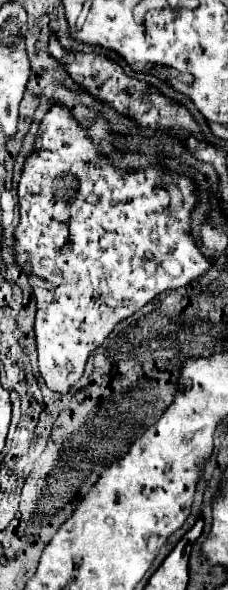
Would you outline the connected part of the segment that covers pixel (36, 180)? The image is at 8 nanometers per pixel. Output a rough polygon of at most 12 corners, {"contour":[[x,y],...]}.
{"contour":[[66,108],[18,184],[38,366],[210,270],[194,182],[110,166]]}

